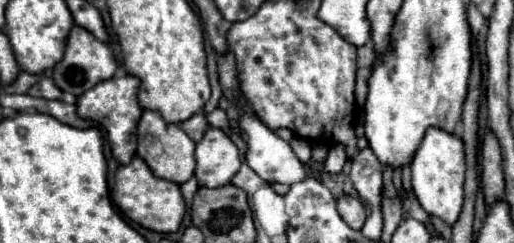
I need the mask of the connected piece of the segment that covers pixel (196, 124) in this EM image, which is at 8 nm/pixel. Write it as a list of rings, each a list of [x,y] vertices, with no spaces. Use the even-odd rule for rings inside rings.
[[[197,113],[197,115],[193,115],[191,119],[183,121],[179,127],[181,127],[181,129],[183,129],[195,143],[199,143],[201,137],[205,135],[205,129],[209,129],[209,123],[207,123],[205,117],[205,113]]]

